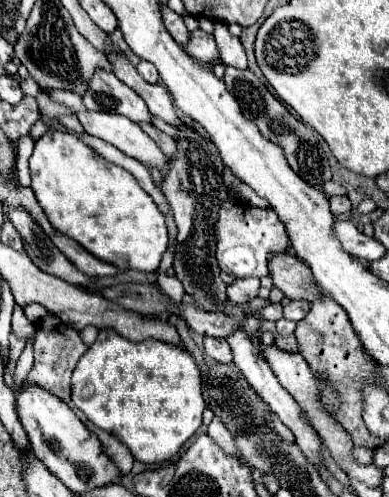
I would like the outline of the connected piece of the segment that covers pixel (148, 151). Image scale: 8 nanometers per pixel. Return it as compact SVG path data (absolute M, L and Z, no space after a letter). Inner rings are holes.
M60 89L60 91L48 91L48 95L50 95L52 99L56 99L56 101L60 101L60 103L64 103L64 105L76 109L76 115L78 115L80 123L84 125L84 129L86 129L90 135L100 137L100 139L104 139L106 143L118 147L122 153L126 153L126 155L138 159L138 161L140 161L142 165L146 165L148 169L150 169L150 167L160 169L162 175L166 175L166 171L170 169L170 157L166 157L166 155L162 153L162 149L160 149L136 123L130 123L130 119L126 119L126 117L122 117L122 115L114 115L114 113L104 113L104 111L86 111L86 107L84 107L84 103L82 103L82 97L76 95L74 91L62 91L62 89Z

